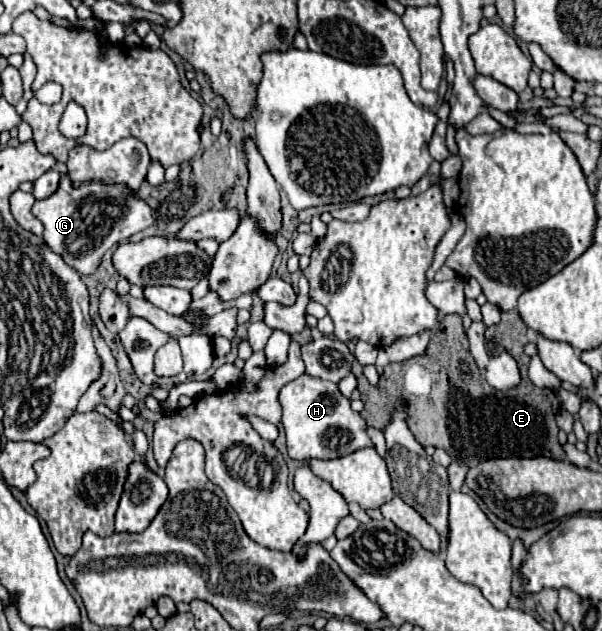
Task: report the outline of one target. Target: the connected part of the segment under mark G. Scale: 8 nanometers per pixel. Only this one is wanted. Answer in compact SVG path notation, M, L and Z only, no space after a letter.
M68 175L60 177L58 189L44 199L36 201L32 213L44 225L44 241L48 247L62 255L62 259L74 267L78 273L94 273L100 265L102 255L116 247L122 239L146 229L152 225L152 209L150 205L138 197L124 183L102 183L88 181L82 185L74 185Z

